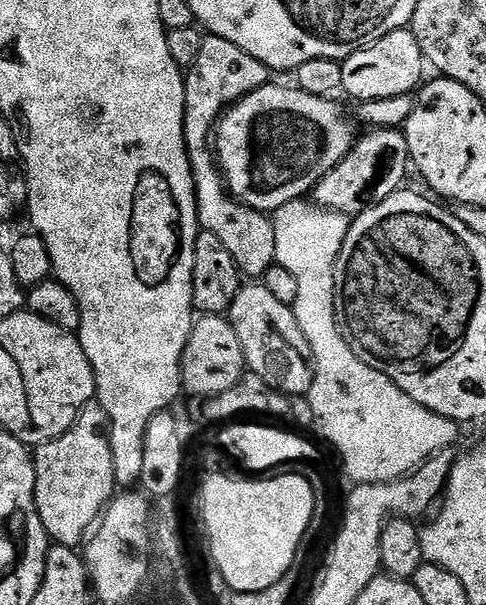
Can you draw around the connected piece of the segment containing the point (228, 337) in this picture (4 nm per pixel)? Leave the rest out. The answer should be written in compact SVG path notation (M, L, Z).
M205 315L192 324L192 332L186 341L184 356L180 358L180 378L185 392L211 397L226 393L246 374L242 345L238 345L238 333L234 333L227 318Z

